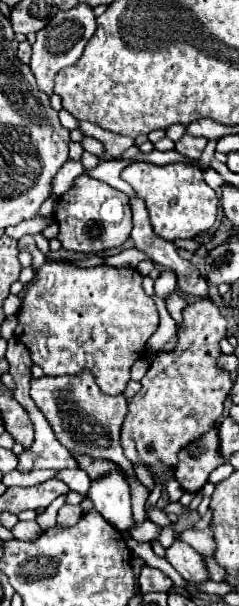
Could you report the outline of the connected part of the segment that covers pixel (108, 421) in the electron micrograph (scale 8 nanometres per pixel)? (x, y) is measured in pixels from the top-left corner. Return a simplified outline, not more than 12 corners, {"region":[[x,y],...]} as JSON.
{"region":[[88,371],[30,381],[30,397],[72,453],[118,463],[136,525],[150,491],[120,449],[124,395]]}

